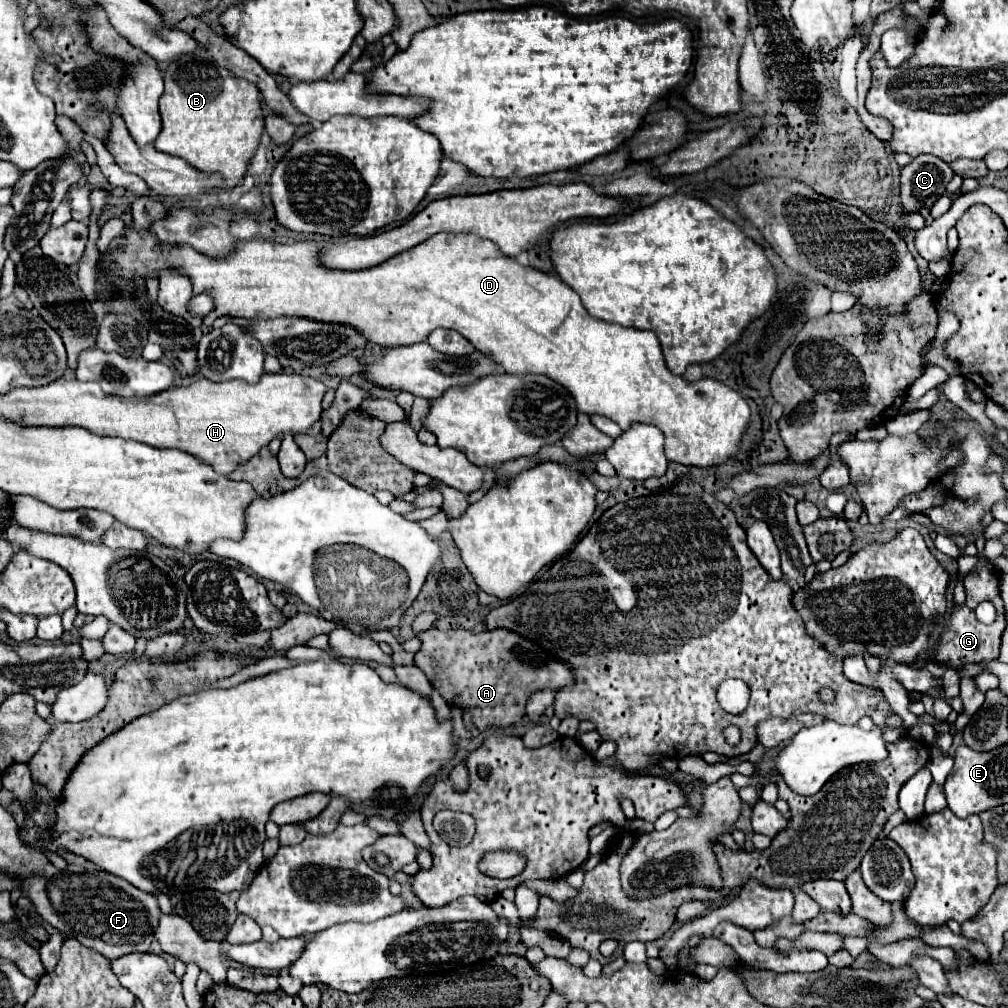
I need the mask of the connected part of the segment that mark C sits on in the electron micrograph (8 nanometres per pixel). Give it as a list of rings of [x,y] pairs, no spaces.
[[[918,155],[900,175],[900,199],[904,209],[920,211],[920,207],[932,207],[946,191],[954,171],[948,163],[934,155]]]

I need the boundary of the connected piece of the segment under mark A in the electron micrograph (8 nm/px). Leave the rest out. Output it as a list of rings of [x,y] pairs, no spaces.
[[[428,629],[416,635],[422,641],[420,651],[414,655],[414,665],[424,671],[428,681],[434,689],[444,697],[444,701],[450,707],[460,707],[464,711],[472,713],[472,723],[478,731],[486,731],[490,727],[494,729],[506,729],[514,723],[518,723],[524,715],[524,707],[528,697],[538,689],[562,689],[572,685],[572,671],[566,663],[560,663],[552,659],[548,653],[538,649],[532,641],[522,639],[514,635],[508,629],[494,629],[484,631],[480,635],[474,635],[466,629],[456,631],[440,631],[440,629]]]

